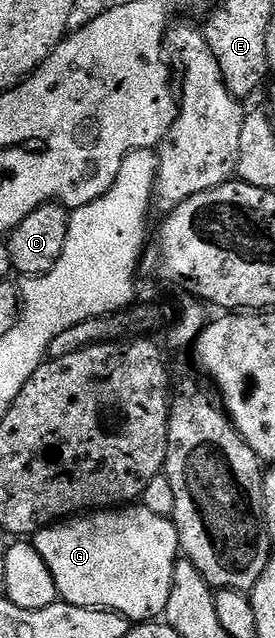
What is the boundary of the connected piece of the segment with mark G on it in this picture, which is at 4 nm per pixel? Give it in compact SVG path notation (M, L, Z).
M141 505L99 509L43 527L35 532L33 542L37 553L41 553L41 561L45 561L49 573L53 573L62 602L115 611L128 621L155 621L166 612L175 564L181 555L179 534L171 519L157 517L157 513L149 513L149 509Z

